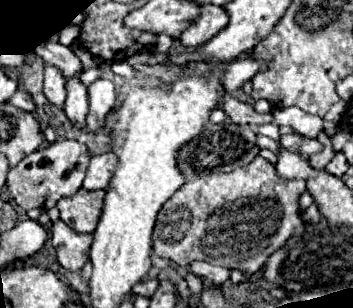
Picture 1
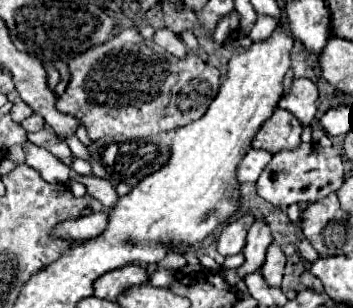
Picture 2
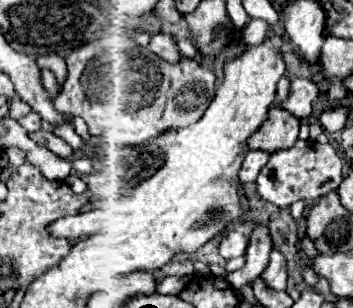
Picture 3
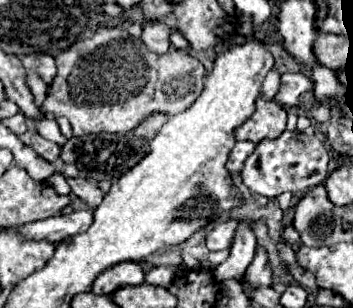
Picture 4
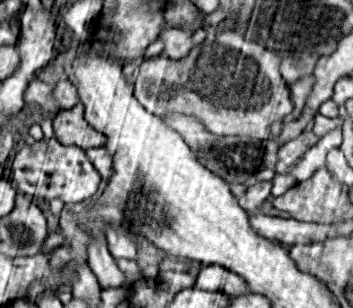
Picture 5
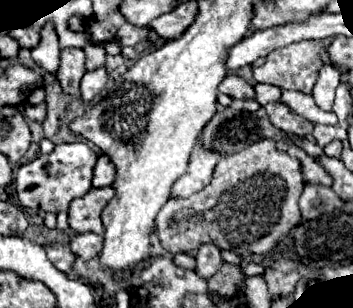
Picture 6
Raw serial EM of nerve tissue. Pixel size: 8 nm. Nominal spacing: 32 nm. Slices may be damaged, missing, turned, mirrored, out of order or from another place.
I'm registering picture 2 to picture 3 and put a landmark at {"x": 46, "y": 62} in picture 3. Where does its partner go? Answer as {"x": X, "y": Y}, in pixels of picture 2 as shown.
{"x": 50, "y": 64}

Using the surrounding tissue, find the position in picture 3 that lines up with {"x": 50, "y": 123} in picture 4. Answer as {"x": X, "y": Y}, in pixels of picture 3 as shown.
{"x": 63, "y": 122}

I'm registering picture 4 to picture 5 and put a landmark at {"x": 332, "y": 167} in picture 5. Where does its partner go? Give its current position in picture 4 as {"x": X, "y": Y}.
{"x": 7, "y": 166}

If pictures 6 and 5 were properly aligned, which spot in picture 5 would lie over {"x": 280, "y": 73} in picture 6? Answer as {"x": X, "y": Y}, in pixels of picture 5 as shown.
{"x": 301, "y": 197}

